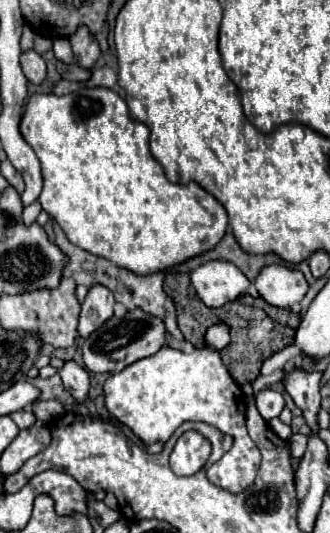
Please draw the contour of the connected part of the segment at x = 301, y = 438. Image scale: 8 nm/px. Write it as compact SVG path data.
M295 433L293 437L291 437L291 449L293 449L293 465L295 463L299 463L299 459L303 457L303 453L305 453L305 443L309 441L309 437L311 435L303 435L303 433Z

